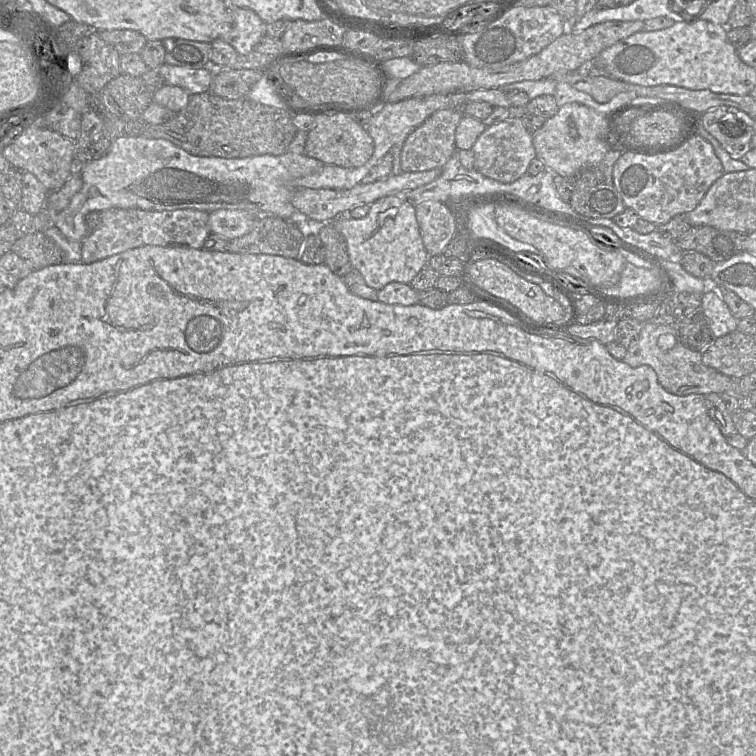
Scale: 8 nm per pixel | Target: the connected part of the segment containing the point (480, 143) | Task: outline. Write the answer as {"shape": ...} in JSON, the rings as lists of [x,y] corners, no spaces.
{"shape":[[[509,117],[500,123],[486,127],[471,150],[475,159],[474,169],[502,183],[514,182],[525,175],[530,163],[537,157],[533,134],[526,129],[521,118]]]}

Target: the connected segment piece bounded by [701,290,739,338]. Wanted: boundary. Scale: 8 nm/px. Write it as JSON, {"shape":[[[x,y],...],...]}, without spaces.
{"shape":[[[714,290],[703,293],[701,311],[707,318],[715,338],[731,333],[738,328],[739,319],[733,316],[719,293]]]}

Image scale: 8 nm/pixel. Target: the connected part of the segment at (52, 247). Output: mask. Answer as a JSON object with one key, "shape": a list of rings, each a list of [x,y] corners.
{"shape":[[[32,231],[17,239],[11,251],[28,261],[33,269],[64,262],[63,250],[43,231]]]}

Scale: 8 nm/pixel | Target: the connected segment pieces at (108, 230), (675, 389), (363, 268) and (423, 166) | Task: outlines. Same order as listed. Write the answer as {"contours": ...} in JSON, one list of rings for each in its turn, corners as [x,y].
{"contours":[[[[110,208],[102,210],[98,228],[82,240],[81,262],[90,264],[129,249],[145,246],[183,246],[202,249],[211,233],[209,213],[192,208],[176,210],[143,210],[140,208]]],[[[646,322],[639,336],[632,341],[627,349],[623,361],[631,367],[641,365],[652,367],[660,384],[672,394],[729,394],[741,400],[747,400],[740,393],[738,380],[705,365],[702,361],[701,352],[692,350],[683,344],[677,325],[660,325],[654,322]]],[[[390,195],[376,200],[369,205],[369,212],[363,218],[342,215],[327,223],[332,223],[343,235],[353,268],[376,290],[391,282],[410,284],[427,265],[429,255],[423,244],[415,204],[403,195]]],[[[462,108],[440,109],[412,130],[401,150],[402,172],[419,172],[442,168],[456,151],[455,131],[461,118]]]]}

